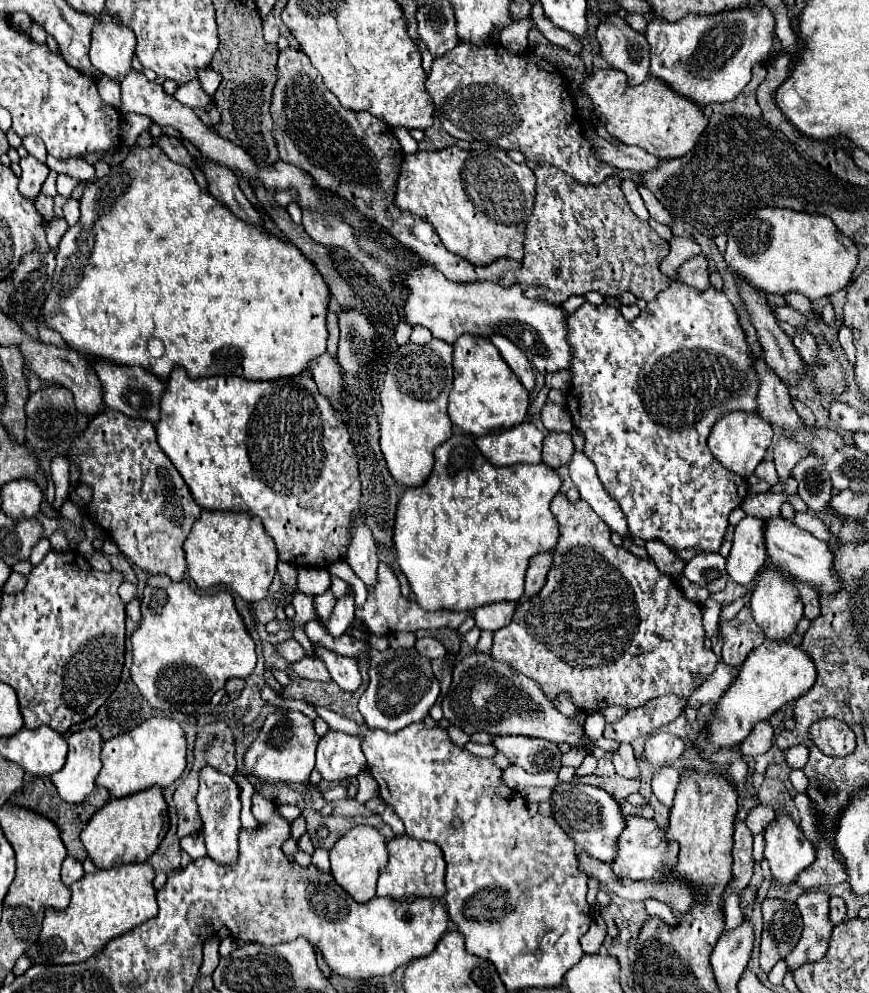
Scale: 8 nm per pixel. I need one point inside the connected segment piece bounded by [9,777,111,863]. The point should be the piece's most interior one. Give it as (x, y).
(38, 795)

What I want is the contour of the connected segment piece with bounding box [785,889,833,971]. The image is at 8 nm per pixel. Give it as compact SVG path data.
M805 891L799 895L797 907L803 917L803 933L793 951L785 957L791 971L803 963L821 959L827 953L829 935L833 929L829 921L829 895L825 891Z

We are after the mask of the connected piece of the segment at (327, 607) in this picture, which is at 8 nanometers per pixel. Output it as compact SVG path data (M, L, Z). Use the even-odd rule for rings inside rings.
M325 591L321 595L315 595L313 607L315 607L315 615L317 615L319 623L327 623L329 621L329 615L331 615L335 603L337 603L337 599L333 597L333 591Z

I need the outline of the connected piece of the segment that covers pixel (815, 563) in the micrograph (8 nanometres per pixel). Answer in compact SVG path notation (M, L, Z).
M783 517L765 519L763 539L765 539L765 549L767 549L767 557L769 557L771 565L781 569L783 573L791 573L791 575L811 583L815 587L815 591L833 593L841 587L837 575L833 573L833 553L829 551L825 541L819 541L817 537L799 529L797 525L793 525L791 521L787 521Z

